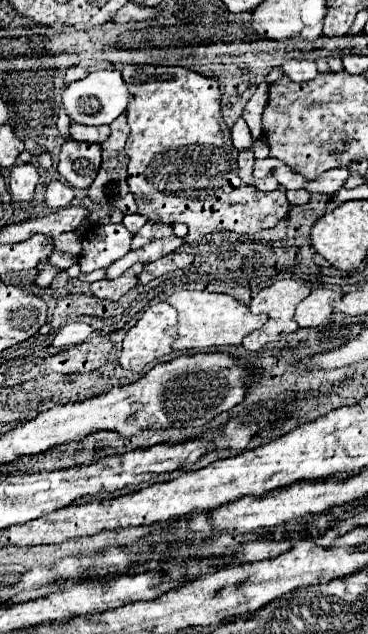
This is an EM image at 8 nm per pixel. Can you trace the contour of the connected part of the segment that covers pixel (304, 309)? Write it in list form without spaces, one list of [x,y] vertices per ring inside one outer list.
[[[314,289],[304,301],[298,303],[294,319],[298,327],[318,327],[332,315],[332,301],[338,301],[342,295],[332,289]]]

